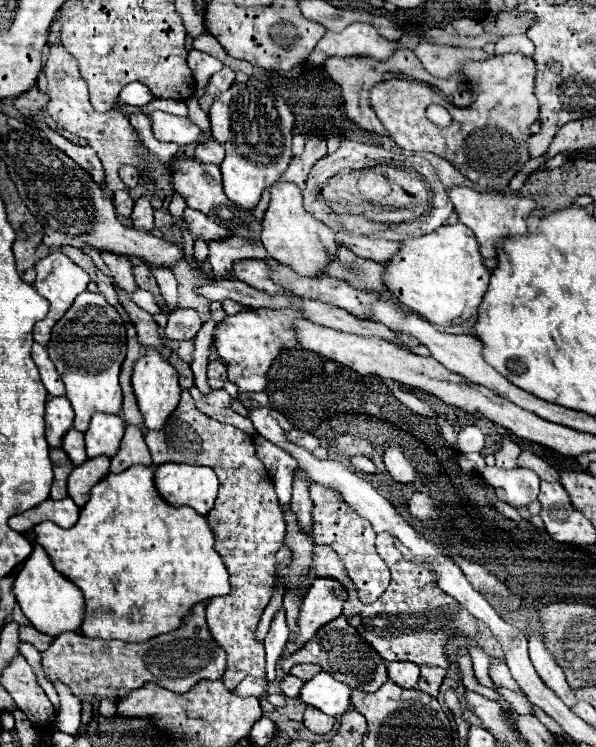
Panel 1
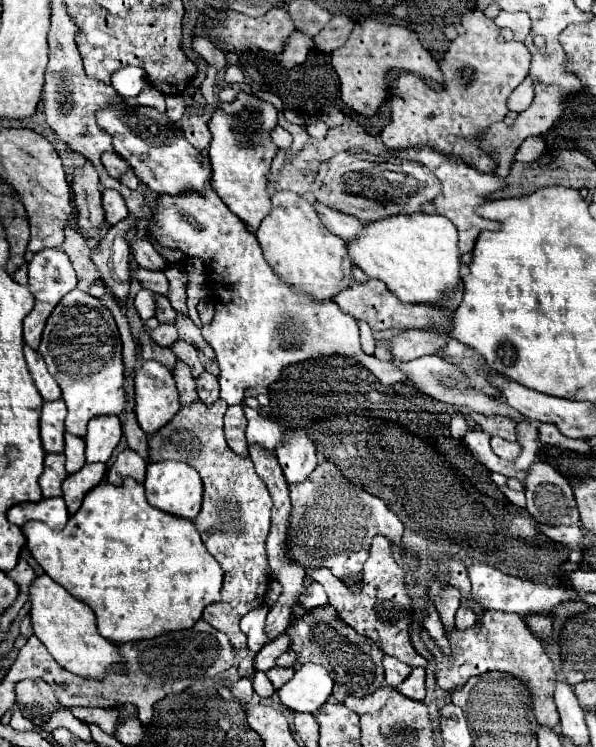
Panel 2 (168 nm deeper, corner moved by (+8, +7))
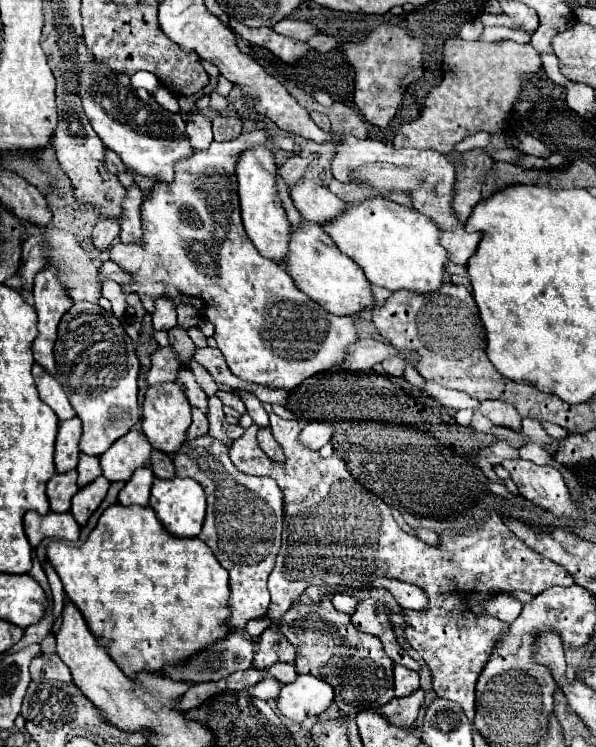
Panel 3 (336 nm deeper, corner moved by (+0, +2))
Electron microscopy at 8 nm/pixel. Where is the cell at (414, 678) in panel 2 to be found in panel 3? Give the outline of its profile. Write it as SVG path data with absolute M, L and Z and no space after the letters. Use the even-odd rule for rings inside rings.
M423 690L413 692L411 696L405 698L393 698L391 702L387 702L379 712L393 724L399 728L411 728L417 722L421 704L423 704Z

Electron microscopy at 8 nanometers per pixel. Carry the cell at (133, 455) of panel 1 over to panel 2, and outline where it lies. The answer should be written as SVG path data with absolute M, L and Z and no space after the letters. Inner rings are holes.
M125 449L115 457L115 463L107 473L107 481L113 485L119 485L123 477L133 477L135 481L143 481L145 467L147 467L147 461L141 455L137 455L131 449Z

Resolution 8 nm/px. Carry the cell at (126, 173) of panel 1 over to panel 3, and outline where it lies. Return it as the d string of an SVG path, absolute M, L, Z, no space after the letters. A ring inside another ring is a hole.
M105 150L105 164L107 164L109 172L113 172L113 174L119 174L119 172L125 172L125 170L127 170L127 168L123 166L121 158L119 158L115 152L111 152L111 150Z

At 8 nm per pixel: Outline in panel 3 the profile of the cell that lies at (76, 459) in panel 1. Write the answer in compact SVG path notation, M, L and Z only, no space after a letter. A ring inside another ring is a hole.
M85 454L79 456L77 472L79 472L79 486L81 488L91 484L91 480L95 480L95 478L99 478L103 474L103 470L99 466L99 460L93 458L93 456L85 456Z

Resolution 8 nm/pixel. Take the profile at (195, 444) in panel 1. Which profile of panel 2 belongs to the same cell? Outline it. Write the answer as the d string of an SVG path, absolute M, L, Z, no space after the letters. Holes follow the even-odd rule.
M201 399L183 405L165 427L149 435L149 461L183 461L195 467L201 475L205 491L203 507L195 517L195 525L201 533L207 551L219 561L219 565L225 571L221 601L207 605L207 609L203 611L203 619L217 631L225 633L231 641L231 647L237 653L245 653L247 643L245 635L239 629L239 619L251 609L261 607L265 603L265 593L271 583L267 571L265 539L269 535L273 501L269 497L267 487L257 477L251 459L239 457L227 445L223 433L225 411L227 403L223 399L215 401L211 407L203 405Z

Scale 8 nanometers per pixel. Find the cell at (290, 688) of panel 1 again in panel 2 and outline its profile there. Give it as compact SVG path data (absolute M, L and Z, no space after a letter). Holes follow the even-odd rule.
M273 667L273 669L265 671L265 675L275 685L275 689L279 689L293 677L293 671L295 671L293 667Z

